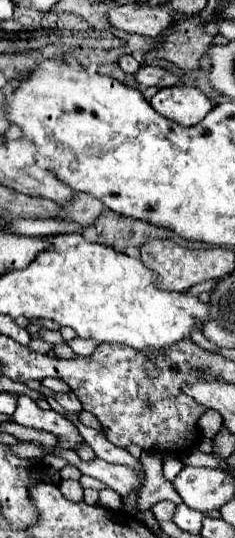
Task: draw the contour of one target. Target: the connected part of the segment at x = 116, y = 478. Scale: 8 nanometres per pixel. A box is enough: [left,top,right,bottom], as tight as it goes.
[58,449,142,499]

